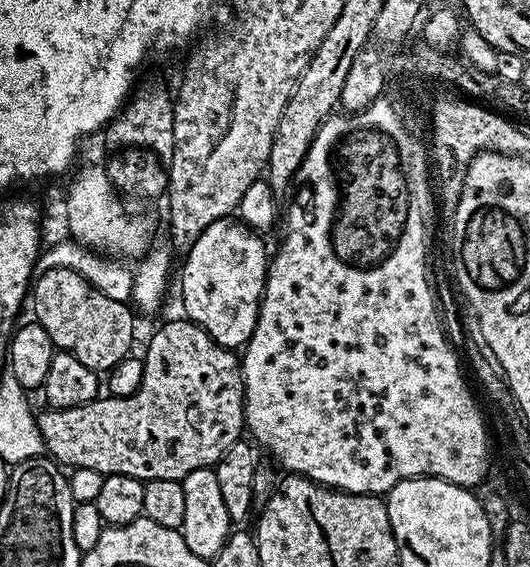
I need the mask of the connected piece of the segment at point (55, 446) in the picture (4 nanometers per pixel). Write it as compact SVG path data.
M187 318L180 320L168 320L148 340L148 353L143 353L144 373L142 374L142 386L132 396L110 396L91 400L89 404L83 404L77 408L53 408L39 413L40 433L44 439L47 455L51 459L64 466L72 468L85 468L86 470L98 470L106 476L129 476L135 480L179 480L183 482L194 470L199 468L212 468L217 460L230 446L234 446L236 440L241 439L245 431L244 423L244 379L240 373L240 360L237 353L231 348L224 348L216 344L199 326Z

